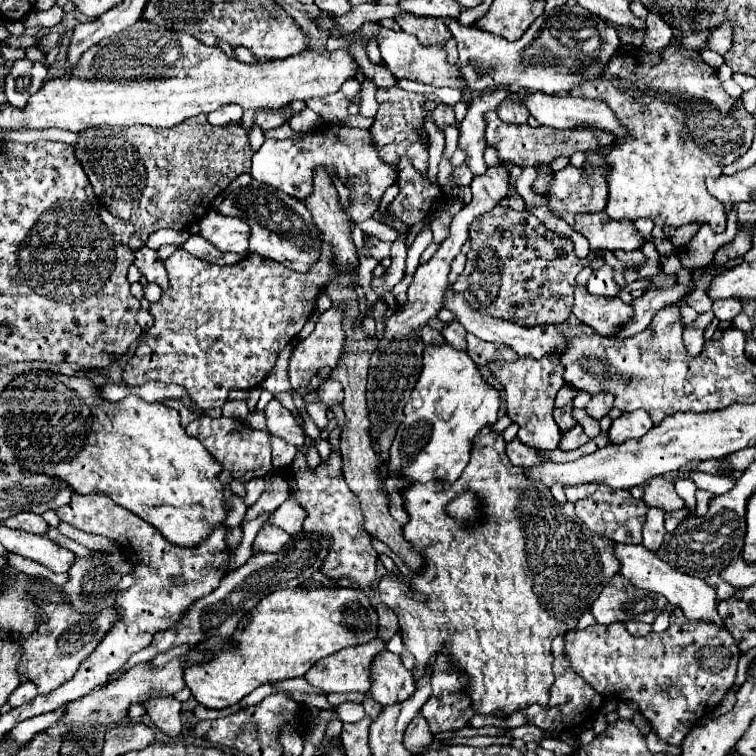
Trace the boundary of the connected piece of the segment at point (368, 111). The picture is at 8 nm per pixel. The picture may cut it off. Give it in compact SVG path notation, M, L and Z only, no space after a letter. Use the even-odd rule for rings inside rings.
M360 79L361 100L359 104L359 114L364 117L374 117L378 110L378 103L375 98L377 87L368 79Z

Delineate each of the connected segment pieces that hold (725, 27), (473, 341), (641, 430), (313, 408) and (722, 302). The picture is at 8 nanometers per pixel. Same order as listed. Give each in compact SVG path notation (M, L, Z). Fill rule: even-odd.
M727 21L723 23L719 29L715 29L709 37L706 43L705 48L711 49L717 53L726 53L732 45L732 36L733 36L733 23Z
M467 335L467 355L477 365L489 365L491 361L509 361L509 363L513 363L517 359L515 351L511 351L509 347L499 347L499 345L483 343L475 335Z
M637 409L633 413L623 413L621 417L613 419L609 429L609 439L611 443L623 443L627 439L643 437L651 427L653 427L653 421L647 415L647 411Z
M321 401L319 403L309 403L305 409L307 409L309 417L313 419L313 423L317 425L319 431L325 431L329 427L329 419L325 415L325 411L327 411L327 405L325 403L321 403Z
M717 299L713 301L713 313L719 321L733 321L741 313L741 301L739 299Z

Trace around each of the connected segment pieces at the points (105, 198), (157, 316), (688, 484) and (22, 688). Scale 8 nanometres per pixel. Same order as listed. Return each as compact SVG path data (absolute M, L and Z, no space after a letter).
M197 115L195 119L185 119L179 123L179 127L171 127L167 131L153 127L91 127L79 131L79 139L73 143L73 147L75 157L87 173L101 205L111 215L133 223L135 233L129 241L129 247L135 251L145 245L151 233L163 227L181 231L193 223L199 223L199 219L211 211L213 199L223 193L235 177L249 173L253 153L245 137L245 129L239 125L213 127L207 123L205 115Z
M321 245L321 257L311 267L307 275L299 275L275 263L251 253L251 259L235 263L235 267L215 267L213 263L201 261L185 249L177 249L167 261L165 269L169 273L171 289L161 295L159 301L149 305L149 313L155 323L145 333L137 351L123 367L123 381L127 385L143 385L147 381L177 383L187 389L189 399L203 409L223 407L233 389L255 389L273 369L279 351L293 341L307 319L315 311L317 295L327 285L327 279L335 275L331 247Z
M679 479L679 481L675 481L673 485L675 485L675 491L685 499L687 509L693 511L695 505L697 505L697 501L695 501L695 491L697 491L695 483L693 483L691 479Z
M23 681L11 695L9 695L9 705L11 707L19 707L19 705L25 705L29 703L31 699L35 699L37 695L37 687L31 683L31 681Z

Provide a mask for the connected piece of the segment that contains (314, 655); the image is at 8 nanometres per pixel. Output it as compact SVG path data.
M295 589L277 591L259 603L245 629L231 639L207 639L197 649L215 649L211 661L191 665L185 683L193 697L209 709L225 709L265 683L305 675L319 659L377 637L377 611L361 589Z

